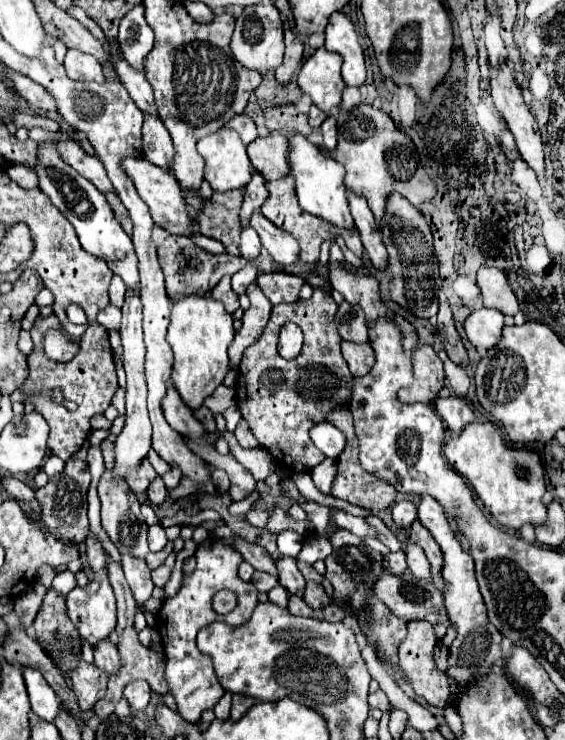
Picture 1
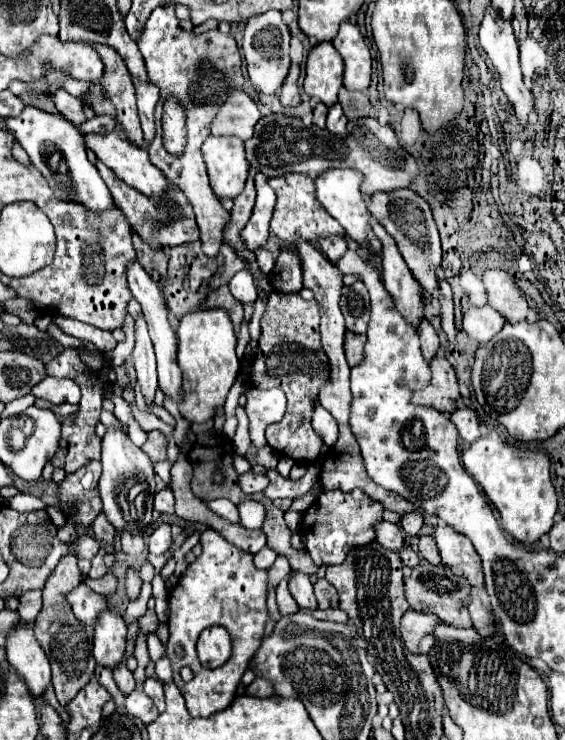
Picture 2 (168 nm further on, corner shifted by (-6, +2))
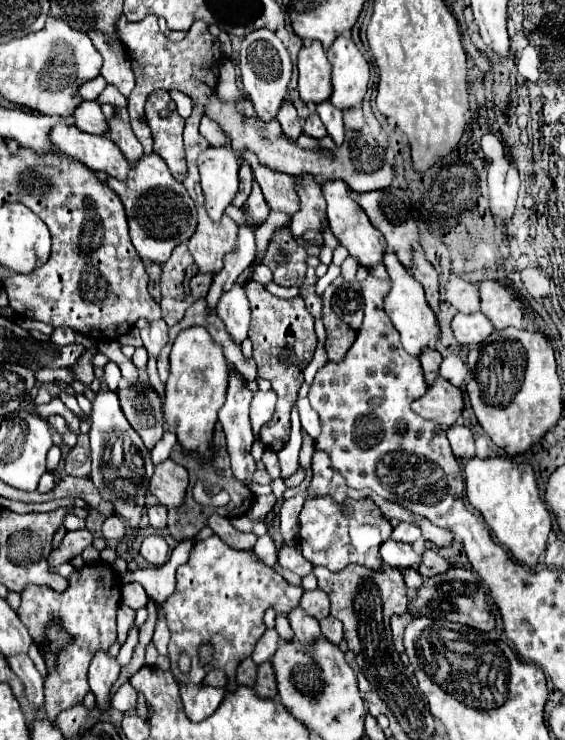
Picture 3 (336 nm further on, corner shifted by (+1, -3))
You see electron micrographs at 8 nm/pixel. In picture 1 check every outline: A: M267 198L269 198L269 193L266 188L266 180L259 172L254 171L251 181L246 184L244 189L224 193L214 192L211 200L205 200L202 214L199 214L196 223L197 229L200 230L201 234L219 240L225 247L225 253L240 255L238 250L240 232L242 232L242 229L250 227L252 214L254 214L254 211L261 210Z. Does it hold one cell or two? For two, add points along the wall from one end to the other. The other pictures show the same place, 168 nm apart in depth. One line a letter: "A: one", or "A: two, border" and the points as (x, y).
A: two, border (244, 189), (239, 211), (239, 220), (242, 228)

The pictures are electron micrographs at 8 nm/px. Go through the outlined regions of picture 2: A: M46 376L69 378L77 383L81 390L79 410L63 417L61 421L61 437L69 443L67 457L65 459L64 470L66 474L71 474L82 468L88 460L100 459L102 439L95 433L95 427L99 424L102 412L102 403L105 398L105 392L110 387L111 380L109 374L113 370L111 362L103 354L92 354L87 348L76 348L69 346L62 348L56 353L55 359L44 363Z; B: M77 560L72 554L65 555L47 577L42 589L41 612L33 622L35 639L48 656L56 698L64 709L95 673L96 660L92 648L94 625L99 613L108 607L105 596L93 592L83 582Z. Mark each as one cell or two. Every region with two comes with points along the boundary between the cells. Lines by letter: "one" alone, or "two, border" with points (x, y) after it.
A: one
B: two, border (82, 581), (67, 595), (66, 599), (76, 613), (76, 616), (93, 627)

